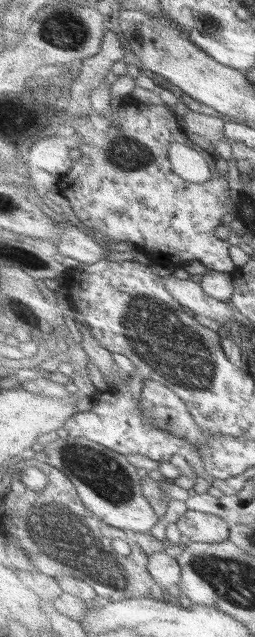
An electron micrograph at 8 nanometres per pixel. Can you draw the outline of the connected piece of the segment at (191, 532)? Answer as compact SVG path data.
M188 510L178 522L183 535L192 541L220 543L230 540L230 524L215 514Z

